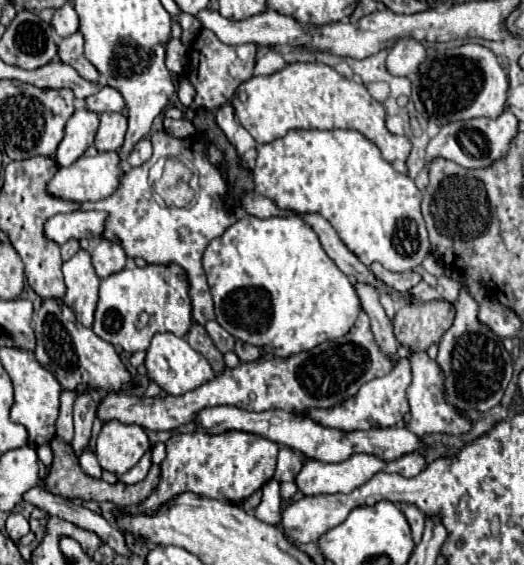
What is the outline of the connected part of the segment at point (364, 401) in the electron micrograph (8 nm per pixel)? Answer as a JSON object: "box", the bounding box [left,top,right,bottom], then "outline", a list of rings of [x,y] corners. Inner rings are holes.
{"box":[307,358,411,432],"outline":[[[401,358],[387,376],[381,376],[381,378],[375,378],[375,380],[363,384],[359,388],[359,392],[353,398],[345,400],[343,404],[339,404],[335,408],[327,408],[327,410],[307,410],[307,414],[319,424],[337,428],[343,432],[395,426],[409,412],[409,404],[407,404],[409,384],[411,384],[411,364],[407,358]]]}

